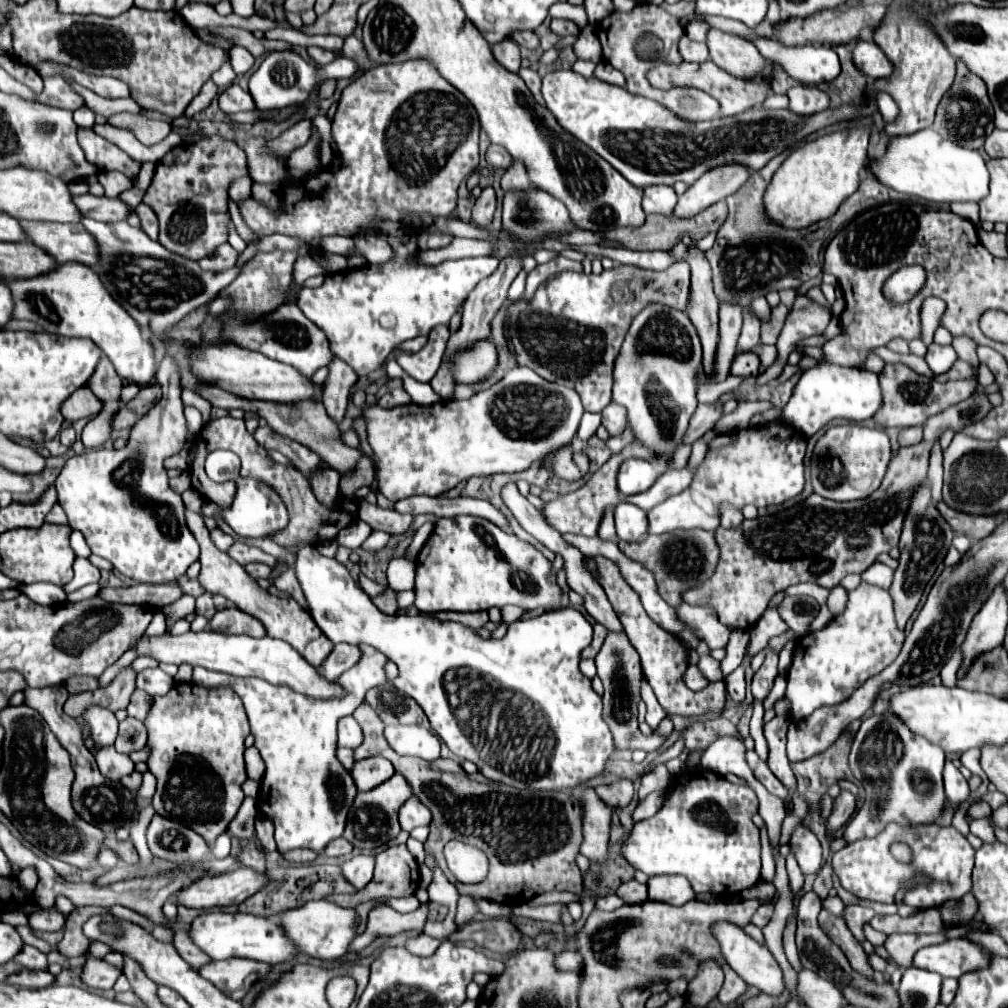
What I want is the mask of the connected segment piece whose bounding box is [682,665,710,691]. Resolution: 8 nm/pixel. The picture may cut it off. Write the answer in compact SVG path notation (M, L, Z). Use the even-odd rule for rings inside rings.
M689 665L688 671L685 671L682 679L686 679L686 685L688 685L692 691L700 691L700 689L704 689L704 687L710 683L696 665Z

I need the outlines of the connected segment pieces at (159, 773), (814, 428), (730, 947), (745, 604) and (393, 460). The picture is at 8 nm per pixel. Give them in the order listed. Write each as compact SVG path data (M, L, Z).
M194 683L174 685L168 695L154 699L146 727L148 743L152 745L148 769L158 779L158 789L152 797L156 813L190 827L192 831L202 835L208 845L212 845L216 837L228 829L228 823L234 819L244 799L240 785L248 777L244 767L244 739L250 735L250 725L242 707L242 699L238 699L238 695L228 687L206 689Z
M818 363L806 369L794 387L794 395L782 409L782 417L794 425L802 435L812 437L822 427L834 419L866 421L882 405L882 393L878 385L878 375L872 371L862 371L858 367L838 367L832 363Z
M714 923L712 927L712 935L714 939L718 939L720 949L722 949L722 957L726 959L726 963L748 983L754 985L758 991L768 993L768 995L780 995L784 989L784 977L782 971L776 963L776 959L772 957L772 953L768 951L766 945L760 945L758 941L754 941L750 935L746 935L742 931L742 927L734 925L734 923Z
M974 395L926 419L922 425L922 443L900 447L892 457L880 489L862 501L838 503L814 493L806 501L778 509L776 513L760 513L758 519L744 521L736 529L718 527L720 563L716 573L704 585L686 591L684 601L690 605L712 605L724 625L748 631L778 591L804 581L832 589L844 575L862 573L876 561L878 553L888 553L898 545L906 507L910 507L910 495L914 495L918 483L926 483L928 455L934 437L942 435L946 427L958 431L970 425L982 419L990 409L992 405L986 395Z
M528 367L510 369L498 383L466 401L438 401L428 407L408 403L394 409L364 407L368 441L376 457L378 491L390 501L412 495L440 497L474 475L526 471L530 465L542 463L550 451L558 451L558 447L572 443L582 413L584 407L574 389L550 383Z

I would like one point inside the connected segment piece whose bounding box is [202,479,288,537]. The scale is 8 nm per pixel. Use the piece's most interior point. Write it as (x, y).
(256, 510)

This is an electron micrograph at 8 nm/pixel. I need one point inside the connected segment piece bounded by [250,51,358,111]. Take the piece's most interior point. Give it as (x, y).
(284, 78)

